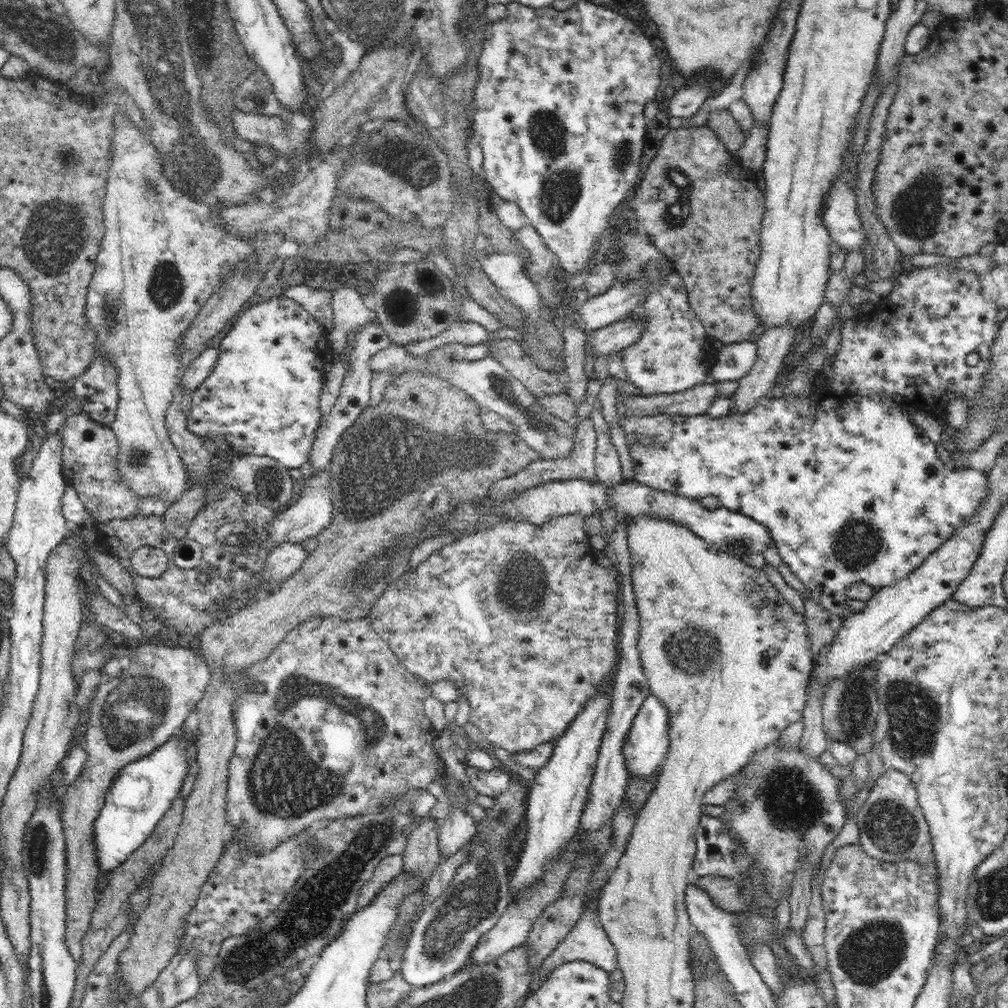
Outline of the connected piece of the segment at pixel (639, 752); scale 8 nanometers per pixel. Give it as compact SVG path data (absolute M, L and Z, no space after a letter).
M654 692L648 694L648 698L644 700L640 712L634 718L630 736L624 744L624 762L626 768L630 772L630 776L634 778L650 778L656 774L656 770L660 768L660 762L666 758L668 748L670 748L670 712L666 710L666 704L662 704Z

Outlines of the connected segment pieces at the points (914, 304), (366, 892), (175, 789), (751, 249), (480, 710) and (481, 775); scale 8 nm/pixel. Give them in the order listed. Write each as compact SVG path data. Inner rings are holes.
M942 256L942 258L944 260L940 262L940 266L926 266L926 268L912 268L910 272L898 272L894 278L896 280L894 288L884 302L878 302L872 306L870 312L860 312L854 318L848 318L844 322L844 326L840 328L840 344L838 344L836 354L832 358L830 370L818 372L818 386L814 386L812 394L808 394L808 396L790 394L790 396L782 396L782 398L768 398L768 400L760 400L756 406L752 406L750 410L746 410L742 414L730 412L730 414L718 416L718 418L710 418L708 414L702 414L702 416L668 416L668 414L626 416L626 412L622 412L622 408L618 408L616 418L618 418L622 432L626 432L626 438L628 438L634 482L650 486L652 490L658 490L658 492L670 492L676 496L684 496L688 500L702 500L704 496L716 496L720 500L722 508L728 508L730 512L740 512L740 514L750 516L752 520L764 524L774 538L774 546L780 552L782 562L806 586L812 600L820 608L824 608L826 612L840 618L842 622L848 620L852 614L856 614L848 608L850 598L846 594L852 584L864 582L876 590L882 590L882 588L892 586L898 580L910 576L930 554L934 554L952 534L956 534L960 528L964 528L972 520L972 516L976 516L980 504L988 496L988 474L974 470L974 468L956 468L950 472L940 462L940 458L936 454L936 446L932 446L924 428L920 428L916 424L914 416L918 414L918 410L912 406L906 406L898 400L898 398L918 398L920 402L924 402L924 412L940 414L942 408L946 412L946 408L958 396L962 396L962 398L966 398L968 410L972 410L978 406L978 400L982 396L984 376L992 368L992 344L998 338L998 334L1002 332L1002 322L998 322L1000 308L992 298L984 296L980 274L966 270L966 268L956 268L956 264L948 262L946 256ZM970 352L980 354L980 362L976 366L966 364L966 356Z
M402 854L384 858L384 860L376 866L372 878L362 886L360 896L358 896L358 908L366 908L366 906L374 900L374 896L376 896L388 882L392 882L396 876L400 876L402 872L404 872L404 856L402 856Z
M178 734L172 740L168 740L162 748L158 748L154 754L130 762L126 764L126 768L122 768L122 772L112 782L110 792L106 794L106 804L94 826L96 856L98 866L102 870L116 870L152 836L154 828L164 818L174 798L180 794L180 788L186 778L188 756L192 754L184 750L184 742Z
M706 124L670 128L640 182L640 188L634 190L634 210L638 212L638 222L642 224L644 234L662 256L674 262L674 270L688 292L690 310L702 324L706 338L716 338L724 342L724 346L750 340L762 322L754 312L752 284L762 254L760 236L766 214L766 196L760 192L754 178L756 174L750 168L744 168L740 156L730 152L718 134Z
M564 514L564 516L552 516L546 524L532 524L530 520L514 520L514 518L502 518L496 524L472 532L468 536L462 536L460 540L440 548L434 552L426 562L422 562L412 576L402 576L394 586L388 586L386 592L378 598L372 612L368 614L372 620L374 632L384 638L398 660L402 660L404 668L410 674L416 674L426 686L436 684L438 680L450 680L458 688L458 692L470 702L472 716L470 722L474 722L482 736L492 744L504 748L508 754L514 752L528 752L540 744L550 744L558 740L568 724L578 716L578 712L584 708L584 704L596 694L598 688L610 678L610 672L616 672L618 662L618 646L616 646L616 598L620 588L620 578L616 576L616 570L606 570L596 562L596 552L590 546L590 534L586 534L586 516L582 514Z
M468 766L466 772L468 772L470 786L484 796L500 798L500 794L506 792L510 786L510 774L502 766L494 766L492 770L480 770L480 768Z

